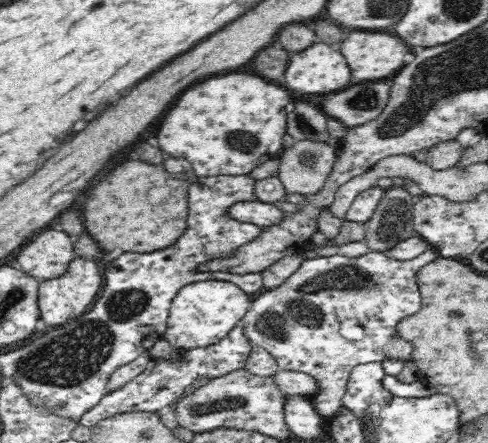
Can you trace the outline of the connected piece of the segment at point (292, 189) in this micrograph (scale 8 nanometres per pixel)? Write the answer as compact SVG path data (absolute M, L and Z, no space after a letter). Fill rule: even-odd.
M317 140L296 141L281 156L278 176L289 194L312 195L322 186L335 162L337 149Z

